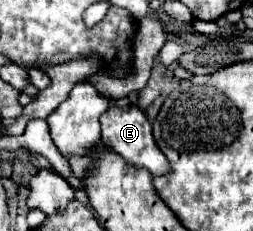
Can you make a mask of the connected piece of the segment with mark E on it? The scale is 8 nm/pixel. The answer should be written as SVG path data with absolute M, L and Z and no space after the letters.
M110 107L102 117L102 143L110 149L114 149L118 155L122 155L128 163L146 167L152 175L166 175L170 171L168 159L162 155L162 151L156 147L154 137L152 137L152 125L146 119L146 115L136 107Z

